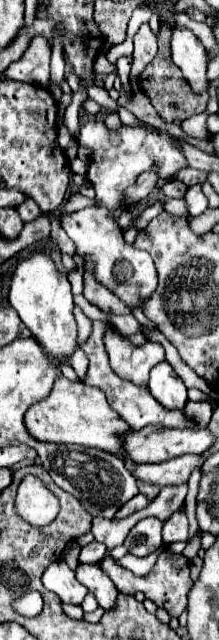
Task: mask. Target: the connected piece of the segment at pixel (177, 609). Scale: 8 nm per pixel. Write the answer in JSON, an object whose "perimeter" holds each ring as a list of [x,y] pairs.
{"perimeter":[[[161,553],[155,567],[147,573],[147,575],[133,575],[129,569],[121,567],[113,557],[105,555],[105,559],[101,561],[101,569],[111,577],[111,581],[115,583],[115,587],[121,591],[121,593],[127,593],[127,595],[135,595],[137,591],[145,593],[147,599],[151,599],[157,607],[163,607],[167,609],[173,617],[179,617],[185,607],[187,607],[187,593],[191,591],[193,587],[193,581],[189,577],[189,561],[183,557],[183,555],[175,555],[175,553]]]}

